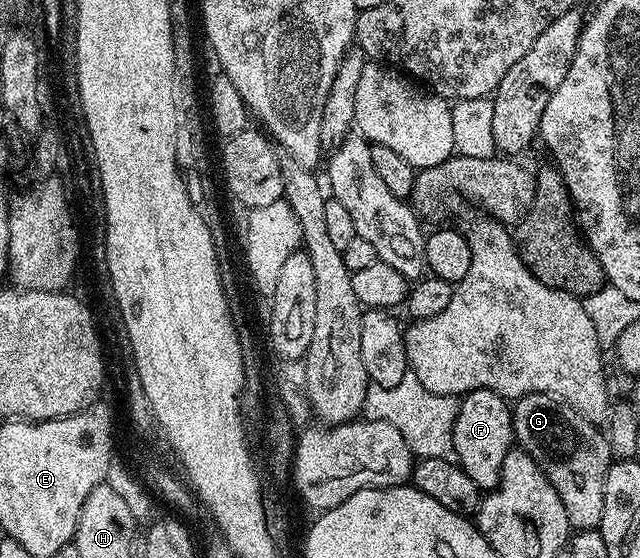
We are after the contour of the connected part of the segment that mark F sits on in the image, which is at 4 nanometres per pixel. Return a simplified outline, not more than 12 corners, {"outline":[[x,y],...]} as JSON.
{"outline":[[490,389],[460,399],[455,462],[492,491],[514,446],[509,400]]}

